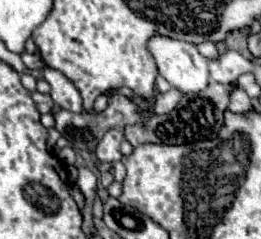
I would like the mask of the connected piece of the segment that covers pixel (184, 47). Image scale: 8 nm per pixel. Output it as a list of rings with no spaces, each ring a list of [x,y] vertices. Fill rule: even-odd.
[[[156,34],[148,40],[160,76],[164,76],[180,92],[200,92],[208,86],[208,62],[196,46]]]

